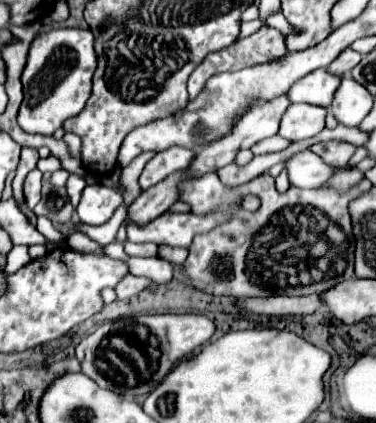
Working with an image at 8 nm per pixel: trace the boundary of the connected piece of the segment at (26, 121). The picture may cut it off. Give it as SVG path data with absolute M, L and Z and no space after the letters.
M54 28L46 34L38 34L32 40L28 62L22 74L24 84L24 102L18 112L18 124L28 134L44 134L52 136L68 118L80 114L92 94L92 76L96 70L98 56L94 52L94 36L90 30L82 28Z

